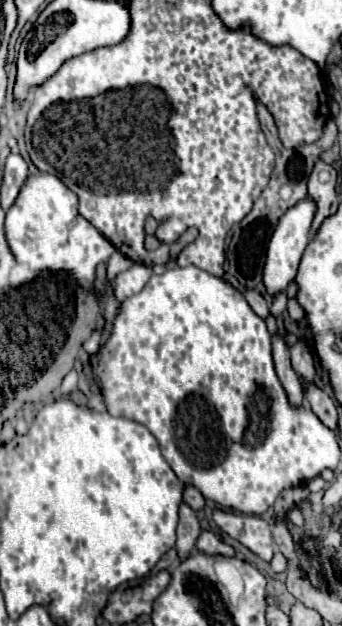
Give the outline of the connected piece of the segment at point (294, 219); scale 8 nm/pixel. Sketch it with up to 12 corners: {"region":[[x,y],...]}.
{"region":[[306,198],[288,210],[268,244],[270,296],[294,280],[316,212]]}

